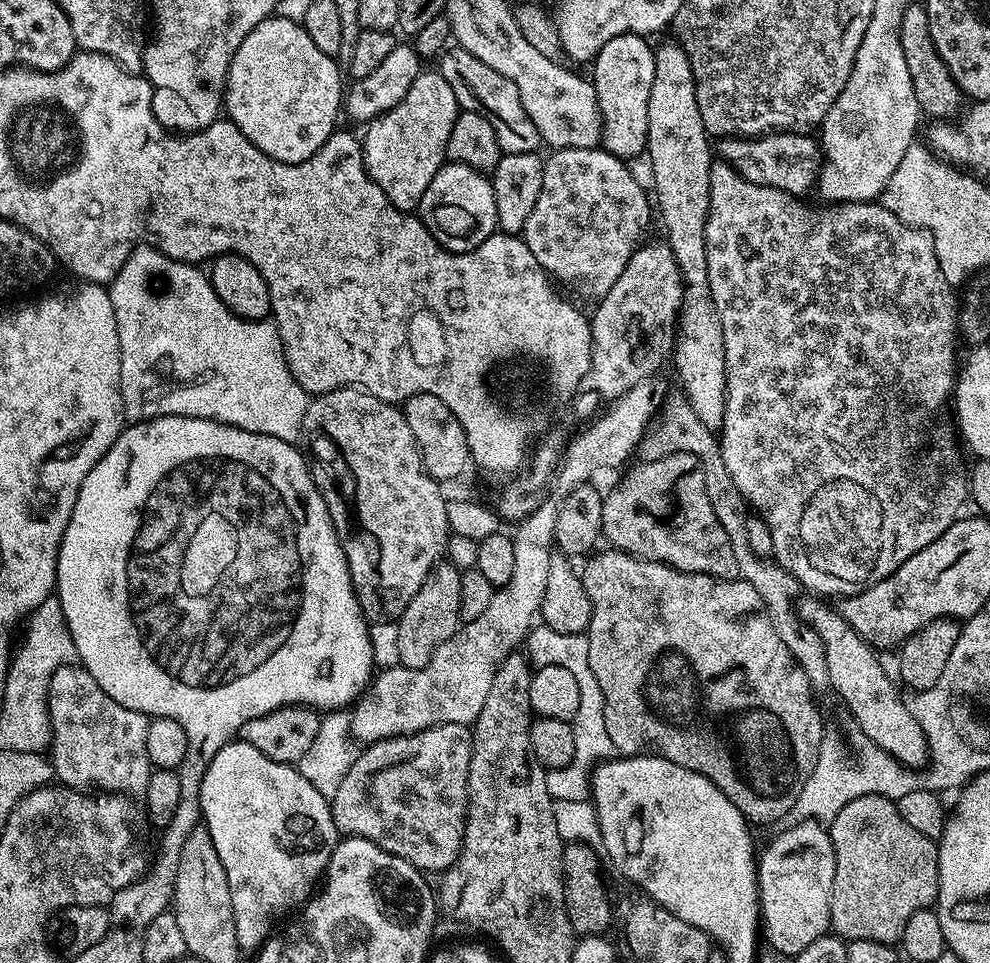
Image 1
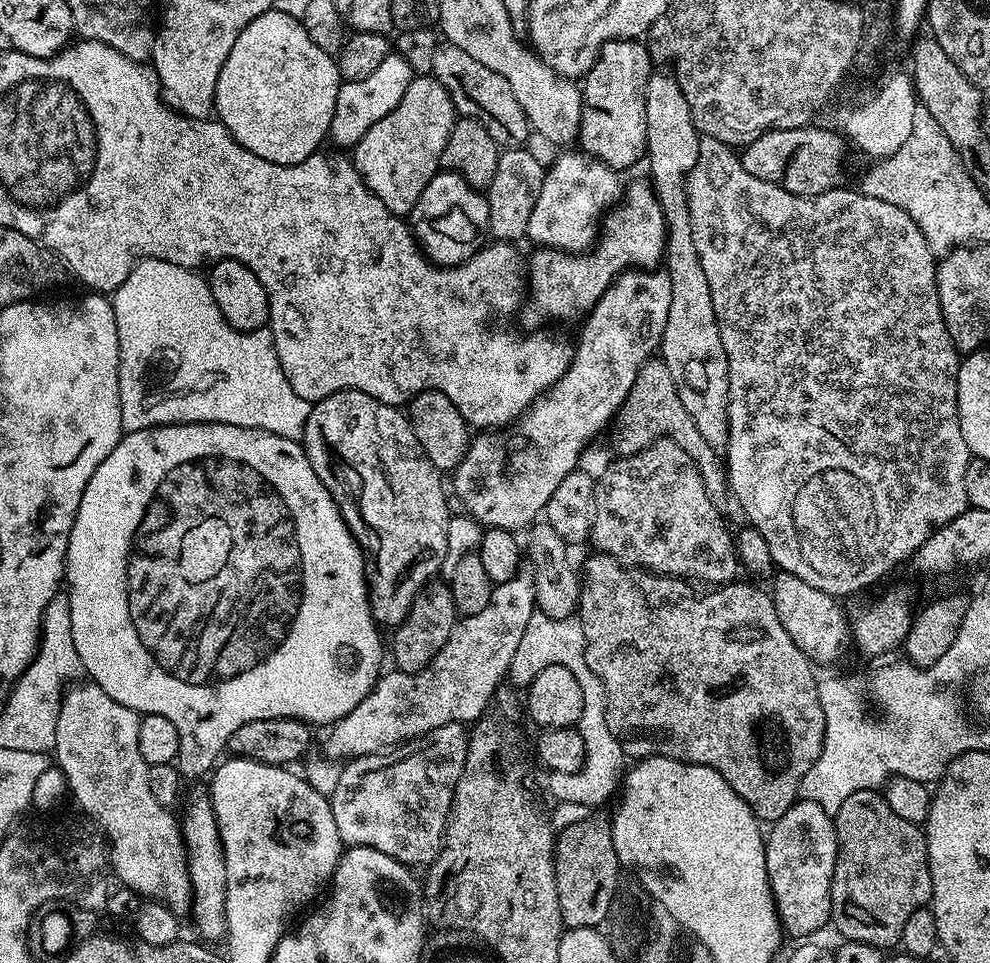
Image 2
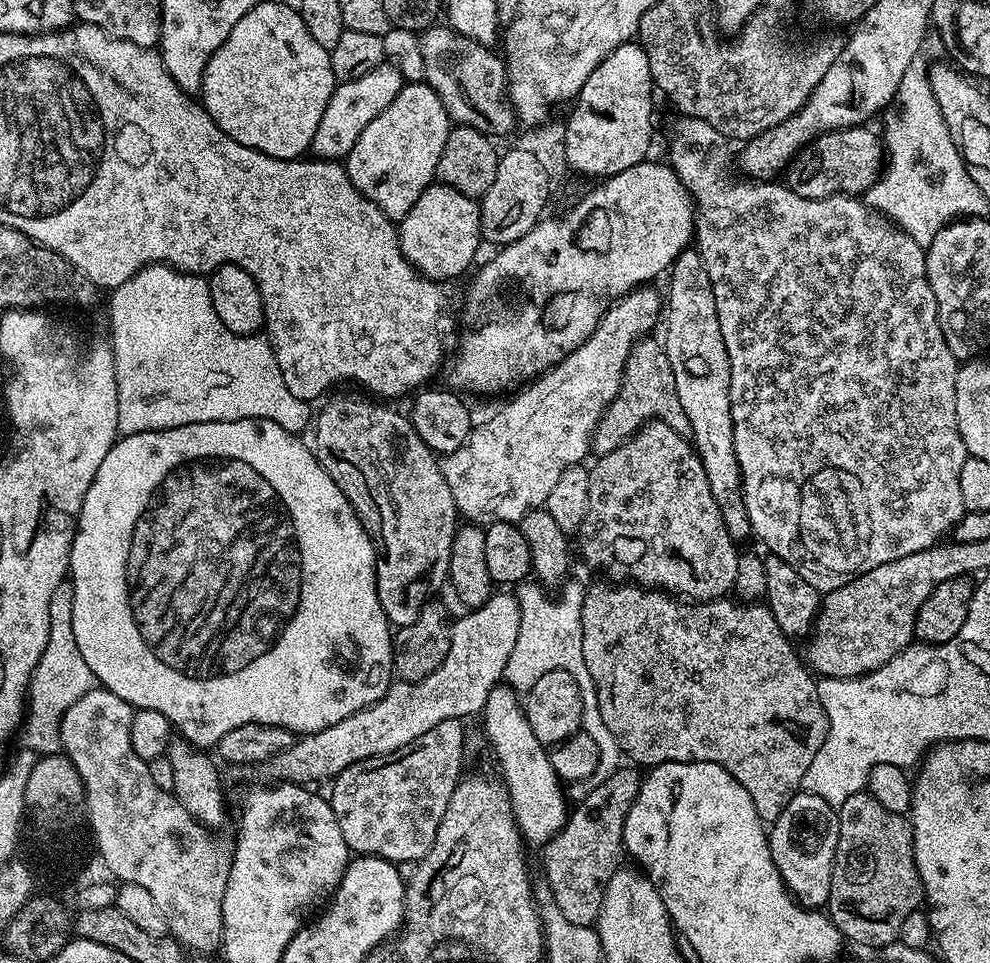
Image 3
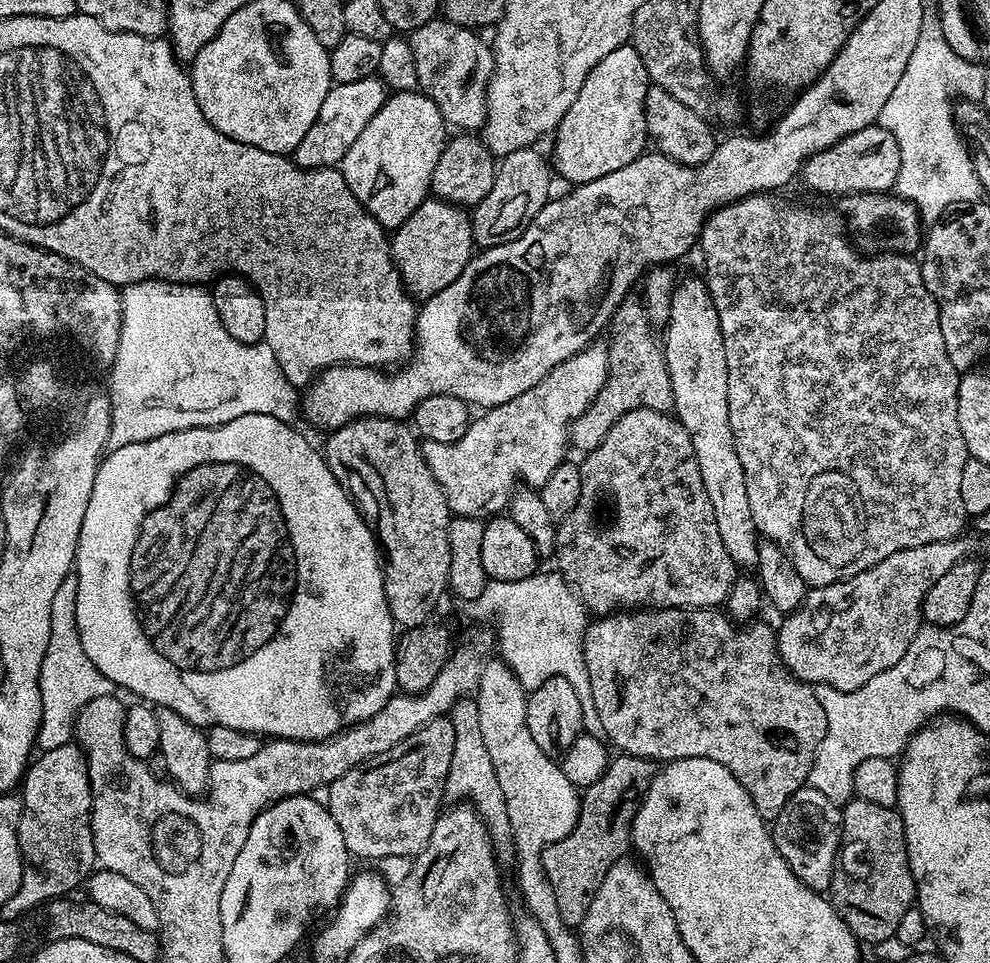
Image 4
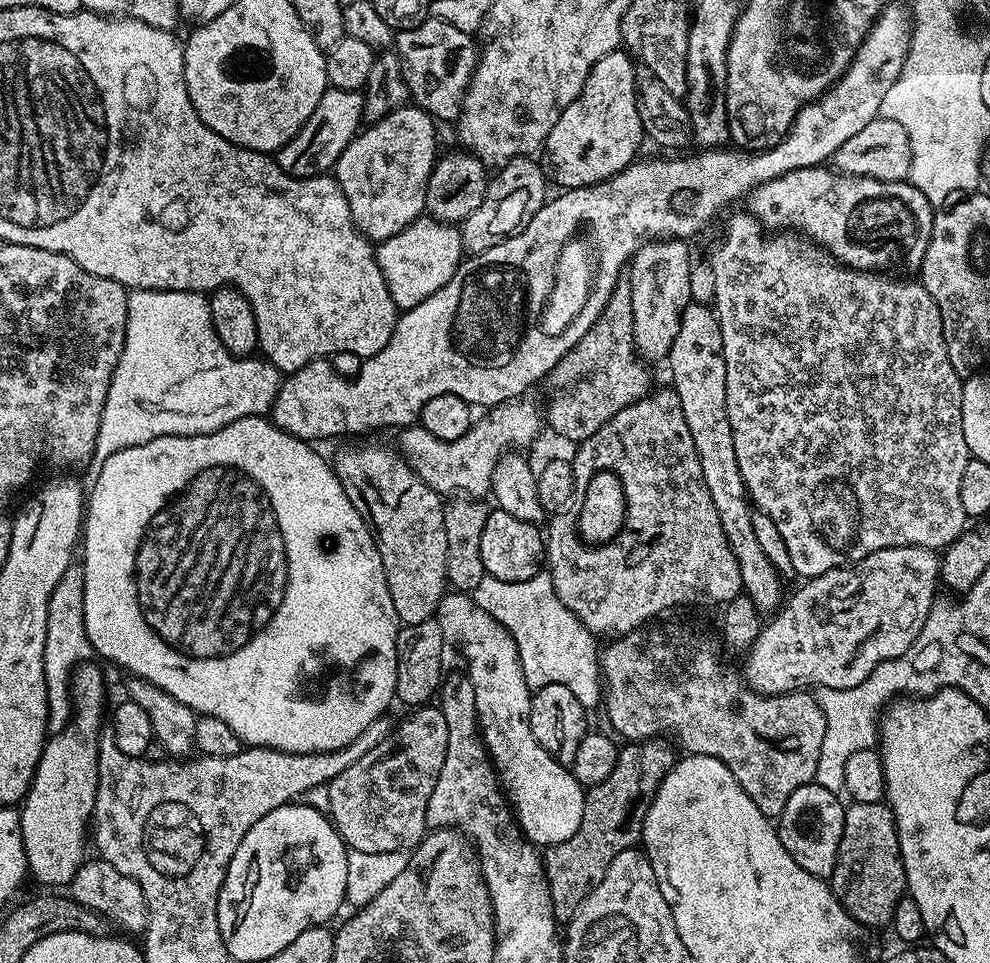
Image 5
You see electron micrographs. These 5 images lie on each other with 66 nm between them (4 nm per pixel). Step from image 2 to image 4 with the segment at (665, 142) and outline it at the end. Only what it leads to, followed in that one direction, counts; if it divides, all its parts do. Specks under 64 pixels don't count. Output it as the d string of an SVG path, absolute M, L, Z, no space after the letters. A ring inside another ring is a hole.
M699 275L688 276L679 281L672 292L672 309L666 325L662 347L664 361L670 370L670 382L674 390L672 407L680 425L690 434L690 442L694 446L694 458L702 470L702 486L706 486L706 494L710 498L710 506L714 506L714 518L718 525L718 534L722 537L722 546L726 546L726 554L735 562L737 569L755 569L758 562L758 546L760 540L754 522L754 514L750 514L750 498L746 495L746 474L742 470L742 462L738 459L738 450L734 446L734 434L730 430L730 414L728 413L728 371L726 370L726 346L722 342L722 326L718 318L718 310L708 292L707 283Z

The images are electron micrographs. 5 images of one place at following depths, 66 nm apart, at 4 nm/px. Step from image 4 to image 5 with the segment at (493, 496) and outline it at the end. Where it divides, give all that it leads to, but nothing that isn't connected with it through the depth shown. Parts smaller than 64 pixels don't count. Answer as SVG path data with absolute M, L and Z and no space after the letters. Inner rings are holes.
M509 402L497 404L484 417L477 419L462 438L443 440L434 438L430 430L419 426L399 429L400 444L398 451L404 461L441 497L452 498L459 494L464 498L484 498L492 491L492 475L494 466L510 450L524 450L540 436L542 428L542 412L532 404Z

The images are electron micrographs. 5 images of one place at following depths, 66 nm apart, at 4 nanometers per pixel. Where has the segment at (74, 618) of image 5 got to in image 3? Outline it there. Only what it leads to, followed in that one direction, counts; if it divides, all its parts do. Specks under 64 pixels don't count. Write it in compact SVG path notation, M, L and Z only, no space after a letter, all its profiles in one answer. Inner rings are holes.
M71 587L57 588L48 607L48 648L43 656L52 658L50 670L36 670L30 681L30 699L26 704L26 724L28 720L27 747L37 754L48 754L53 751L58 740L60 717L82 694L93 687L92 671L76 649L72 633L72 590ZM53 744L53 748L52 748Z

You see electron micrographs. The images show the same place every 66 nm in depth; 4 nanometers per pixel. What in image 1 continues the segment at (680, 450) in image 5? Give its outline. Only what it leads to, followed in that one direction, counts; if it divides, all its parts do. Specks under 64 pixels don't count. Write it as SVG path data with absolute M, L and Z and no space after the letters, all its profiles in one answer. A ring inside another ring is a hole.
M675 452L637 465L637 468L629 467L620 485L604 496L603 539L609 540L607 543L621 552L629 552L631 556L643 560L657 560L683 572L697 572L719 580L737 579L740 571L738 561L734 558L734 546L730 546L730 538L726 538L726 530L722 530L722 522L718 522L718 517L710 507L710 498L706 498L706 478L698 458L694 458L694 454Z

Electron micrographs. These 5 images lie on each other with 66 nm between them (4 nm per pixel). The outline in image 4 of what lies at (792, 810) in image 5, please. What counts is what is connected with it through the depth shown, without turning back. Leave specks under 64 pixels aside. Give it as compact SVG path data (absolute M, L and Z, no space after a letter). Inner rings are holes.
M805 786L792 795L786 806L782 806L782 814L778 814L770 828L778 854L786 858L786 866L794 870L807 888L821 894L827 893L832 886L832 871L836 869L840 850L841 815L841 805L830 802L826 794L818 794L818 790Z

